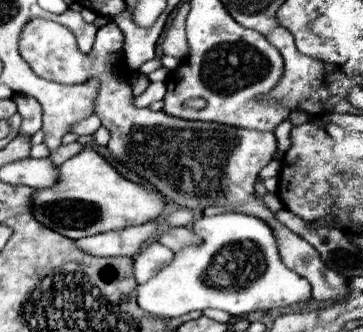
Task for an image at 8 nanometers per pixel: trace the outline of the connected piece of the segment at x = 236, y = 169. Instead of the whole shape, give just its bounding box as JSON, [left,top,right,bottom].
[20,18,346,300]

